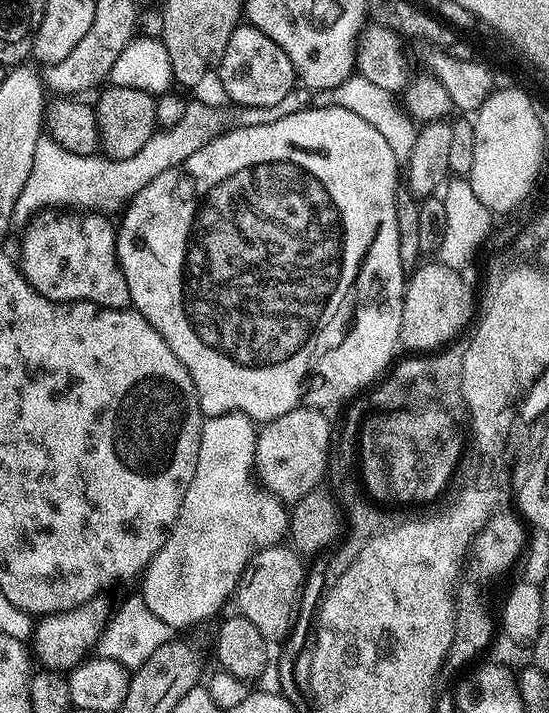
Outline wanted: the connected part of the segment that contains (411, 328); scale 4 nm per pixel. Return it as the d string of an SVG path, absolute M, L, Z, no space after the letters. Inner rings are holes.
M439 262L424 264L407 277L401 300L400 343L404 348L413 348L416 354L431 353L456 340L473 323L474 293L463 278L459 271Z

